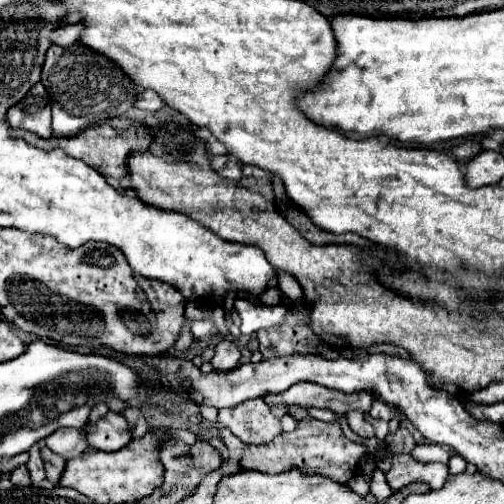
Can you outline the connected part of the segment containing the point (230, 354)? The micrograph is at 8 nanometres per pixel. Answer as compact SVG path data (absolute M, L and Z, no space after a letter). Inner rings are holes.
M222 339L216 345L216 355L212 357L212 365L216 371L230 371L238 365L238 359L240 359L240 351L238 351L236 343Z

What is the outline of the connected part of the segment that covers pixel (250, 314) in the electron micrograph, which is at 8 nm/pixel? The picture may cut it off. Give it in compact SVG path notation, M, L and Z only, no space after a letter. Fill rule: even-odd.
M238 299L234 303L234 309L238 311L240 315L240 331L244 335L250 335L250 333L256 333L258 329L262 327L272 327L282 323L284 319L288 319L290 323L296 323L296 321L308 321L308 311L310 311L310 305L304 305L302 313L294 315L290 311L290 303L288 307L282 305L274 305L269 307L264 303L256 303L256 301L250 301L250 299Z

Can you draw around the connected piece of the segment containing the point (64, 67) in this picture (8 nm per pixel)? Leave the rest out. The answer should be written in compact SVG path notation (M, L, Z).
M82 43L70 47L52 45L48 49L42 69L42 85L52 99L52 131L58 137L80 133L98 121L118 117L130 111L138 97L138 85L114 61Z

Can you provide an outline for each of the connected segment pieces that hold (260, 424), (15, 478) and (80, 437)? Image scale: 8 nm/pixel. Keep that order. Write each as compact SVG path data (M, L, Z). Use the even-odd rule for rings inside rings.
M250 399L242 405L220 409L216 423L202 420L204 427L227 427L244 443L270 443L282 433L280 417L262 399Z
M20 465L18 469L14 469L10 475L10 481L12 481L12 485L20 485L20 487L30 485L30 475L28 475L26 465Z
M58 429L50 437L46 437L44 443L54 453L58 453L58 455L62 455L66 459L80 457L88 447L84 429Z

